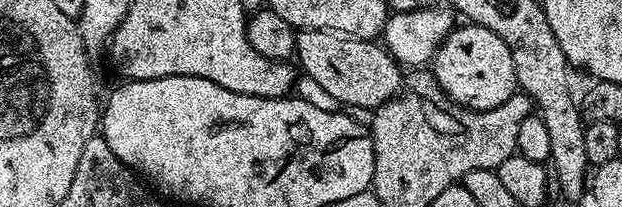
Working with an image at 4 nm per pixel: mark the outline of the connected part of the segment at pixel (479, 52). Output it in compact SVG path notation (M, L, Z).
M456 25L436 52L433 59L435 79L457 104L470 110L492 110L517 92L513 56L497 32L489 32L484 26L463 25L467 26Z

